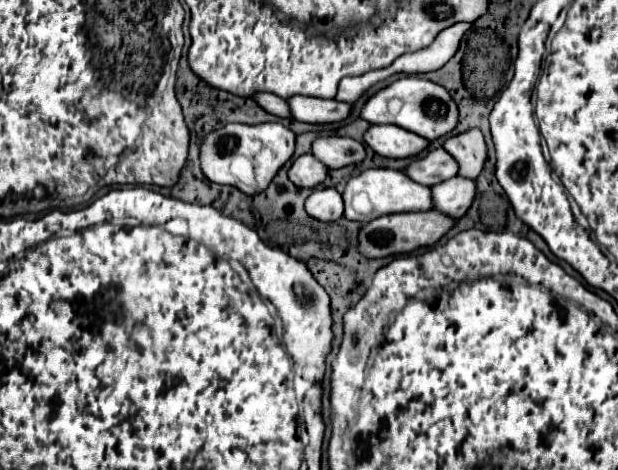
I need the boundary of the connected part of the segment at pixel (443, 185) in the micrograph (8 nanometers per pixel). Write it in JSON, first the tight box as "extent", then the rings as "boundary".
{"extent":[431,176,475,218],"boundary":[[[455,176],[445,182],[439,182],[437,186],[431,186],[433,210],[439,210],[451,218],[463,216],[469,210],[473,198],[475,198],[475,180]]]}

